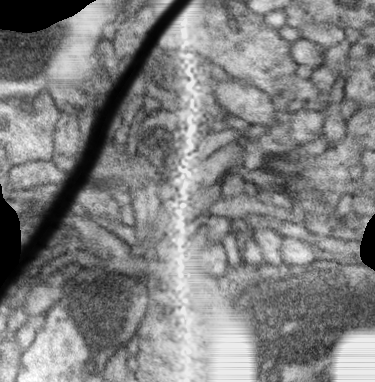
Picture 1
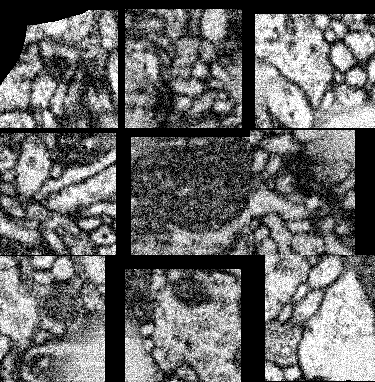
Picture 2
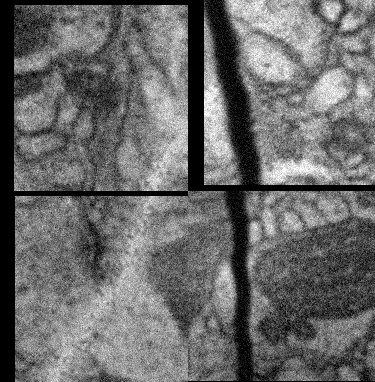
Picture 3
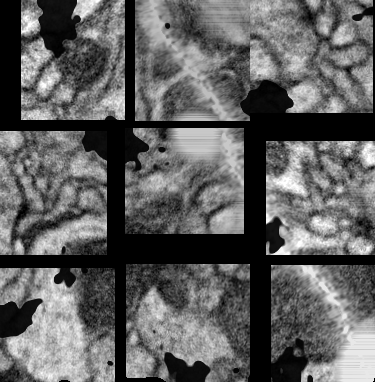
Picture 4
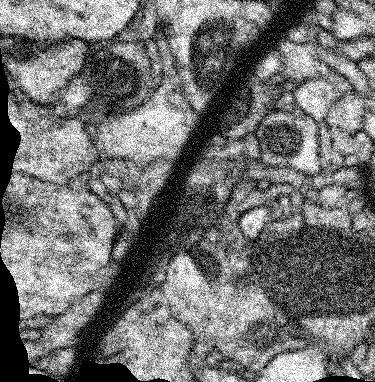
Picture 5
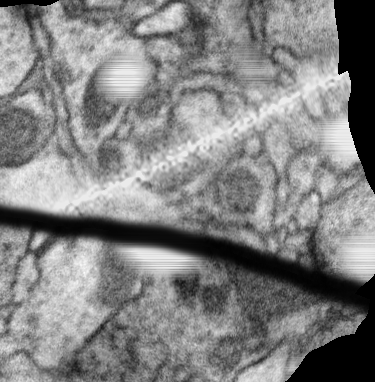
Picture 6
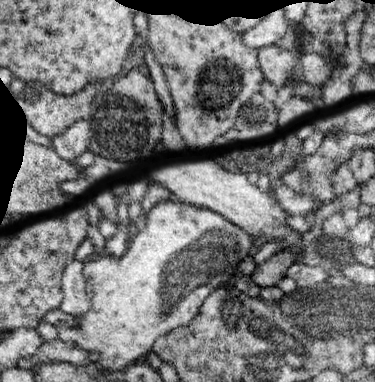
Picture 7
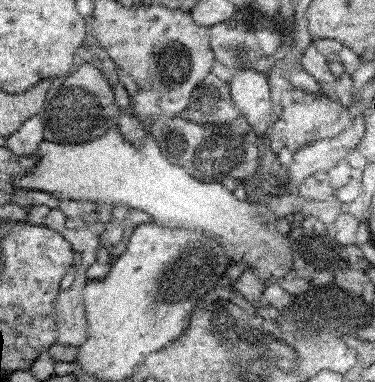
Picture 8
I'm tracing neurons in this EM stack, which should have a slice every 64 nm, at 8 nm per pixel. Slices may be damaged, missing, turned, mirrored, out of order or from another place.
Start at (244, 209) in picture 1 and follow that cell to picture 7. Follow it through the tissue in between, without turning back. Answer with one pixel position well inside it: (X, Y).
(313, 175)

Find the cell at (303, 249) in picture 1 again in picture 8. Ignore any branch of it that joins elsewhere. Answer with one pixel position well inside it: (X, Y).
(344, 229)

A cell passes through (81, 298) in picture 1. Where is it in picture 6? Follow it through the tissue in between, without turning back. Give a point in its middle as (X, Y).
(86, 279)

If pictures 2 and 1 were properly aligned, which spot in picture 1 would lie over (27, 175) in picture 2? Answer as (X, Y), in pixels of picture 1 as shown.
(142, 201)

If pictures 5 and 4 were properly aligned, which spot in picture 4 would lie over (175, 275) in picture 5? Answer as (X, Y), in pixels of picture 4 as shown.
(145, 308)

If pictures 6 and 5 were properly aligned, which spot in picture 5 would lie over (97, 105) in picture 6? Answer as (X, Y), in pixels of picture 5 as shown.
(205, 60)

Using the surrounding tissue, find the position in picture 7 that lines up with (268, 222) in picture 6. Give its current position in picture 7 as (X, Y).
(336, 204)

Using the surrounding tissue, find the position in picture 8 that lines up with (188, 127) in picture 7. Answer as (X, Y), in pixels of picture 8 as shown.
(140, 108)

